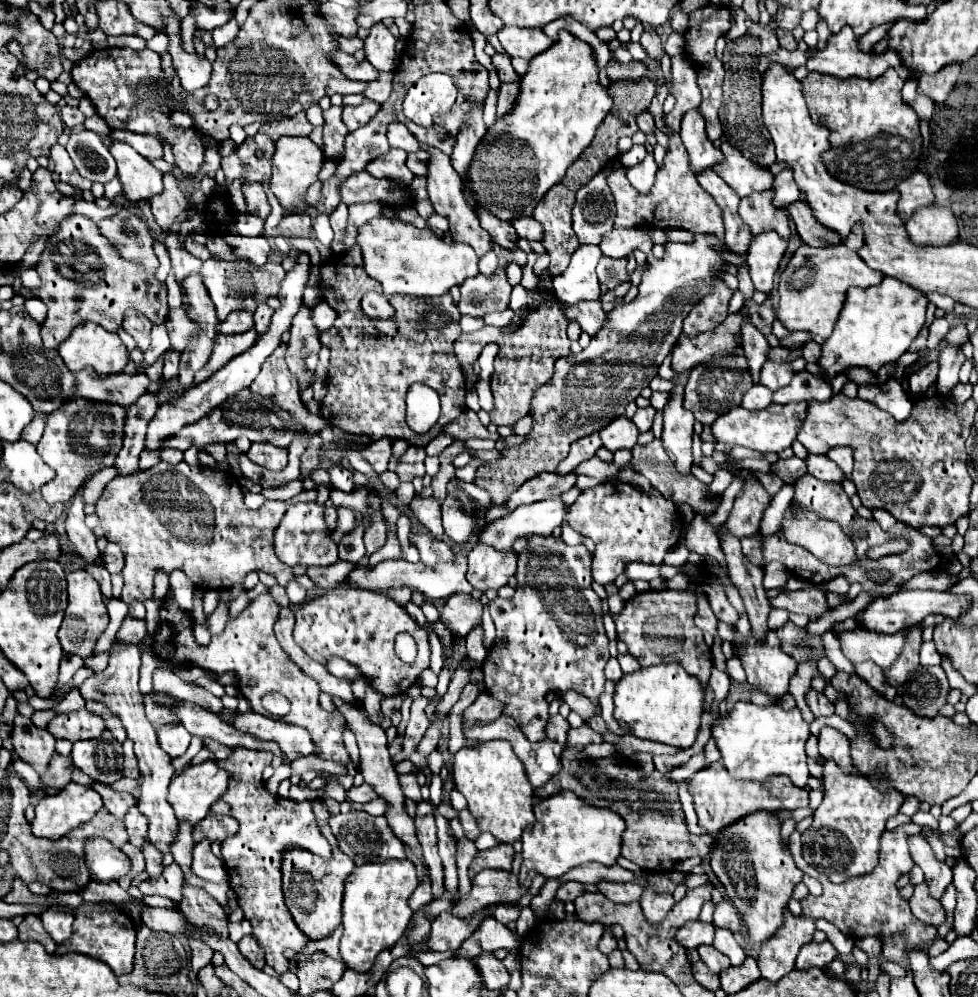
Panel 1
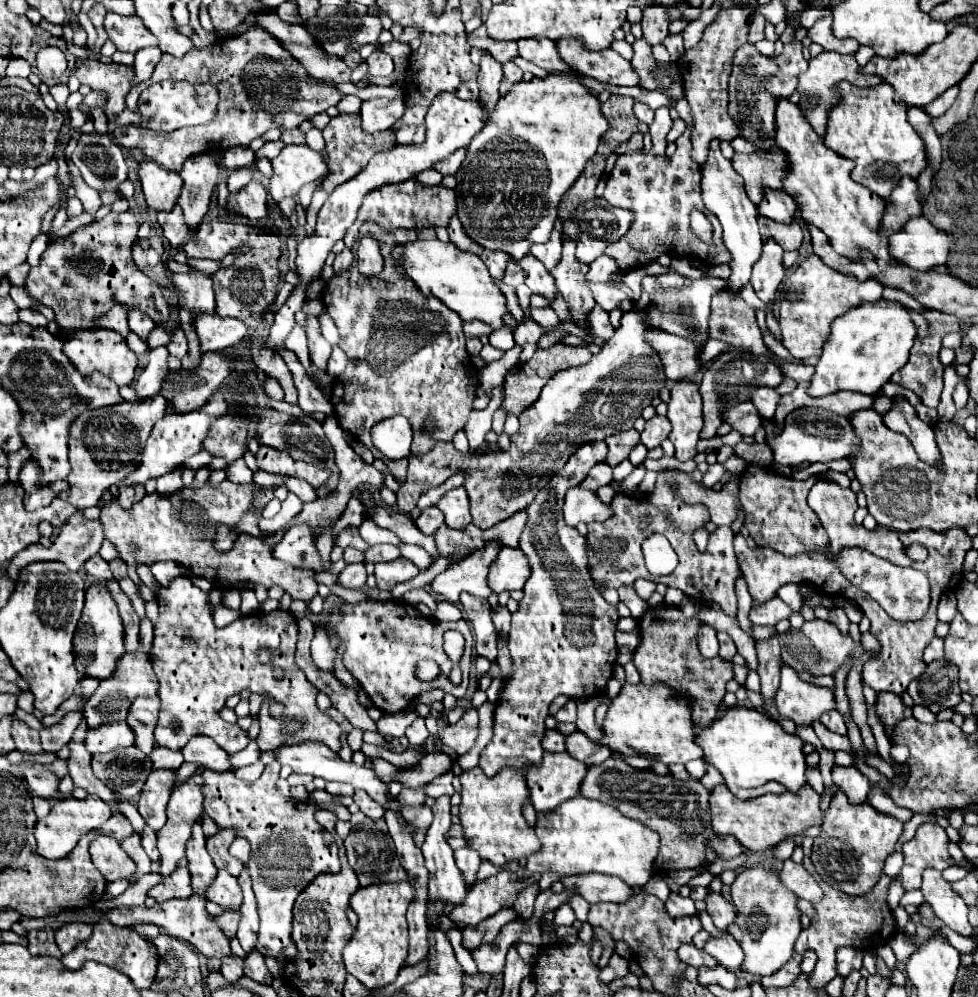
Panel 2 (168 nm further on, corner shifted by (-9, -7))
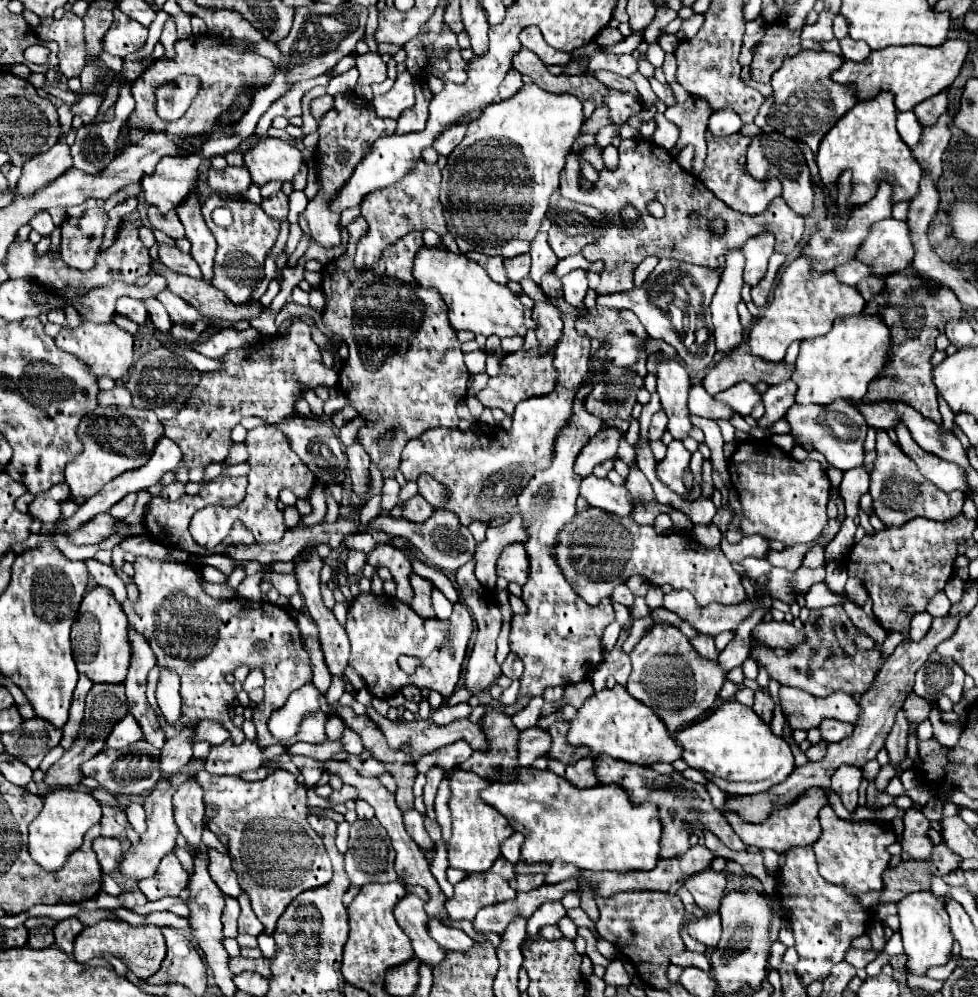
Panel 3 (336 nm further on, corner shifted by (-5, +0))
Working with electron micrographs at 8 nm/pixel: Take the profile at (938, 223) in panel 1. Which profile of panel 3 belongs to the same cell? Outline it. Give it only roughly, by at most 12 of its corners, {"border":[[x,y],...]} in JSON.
{"border":[[905,220],[871,228],[857,260],[877,276],[905,270],[915,256]]}

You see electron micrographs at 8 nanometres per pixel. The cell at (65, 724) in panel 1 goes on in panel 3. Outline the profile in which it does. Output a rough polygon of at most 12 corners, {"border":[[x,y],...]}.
{"border":[[127,714],[109,732],[105,746],[127,748],[143,738]]}

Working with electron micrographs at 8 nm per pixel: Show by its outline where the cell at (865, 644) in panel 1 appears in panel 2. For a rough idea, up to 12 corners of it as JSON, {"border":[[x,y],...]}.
{"border":[[829,621],[781,633],[783,661],[831,675],[861,643]]}

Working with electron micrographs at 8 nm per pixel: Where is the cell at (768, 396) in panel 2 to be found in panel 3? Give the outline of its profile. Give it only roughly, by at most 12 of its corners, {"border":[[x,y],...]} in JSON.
{"border":[[749,382],[719,392],[715,398],[731,404],[741,416],[763,400]]}

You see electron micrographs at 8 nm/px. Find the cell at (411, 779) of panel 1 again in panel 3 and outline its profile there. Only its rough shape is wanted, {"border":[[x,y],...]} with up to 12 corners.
{"border":[[411,808],[403,812],[405,830],[421,848],[433,842],[425,830],[425,816]]}

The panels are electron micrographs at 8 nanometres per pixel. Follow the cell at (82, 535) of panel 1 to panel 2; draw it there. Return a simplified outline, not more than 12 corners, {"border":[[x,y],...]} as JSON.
{"border":[[101,555],[85,563],[85,571],[103,581],[113,579],[109,563]]}

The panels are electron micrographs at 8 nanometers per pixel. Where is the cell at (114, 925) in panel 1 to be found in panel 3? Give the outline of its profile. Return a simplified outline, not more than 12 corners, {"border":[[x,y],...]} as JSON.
{"border":[[103,920],[75,938],[73,956],[113,954],[147,980],[165,958],[157,926]]}

